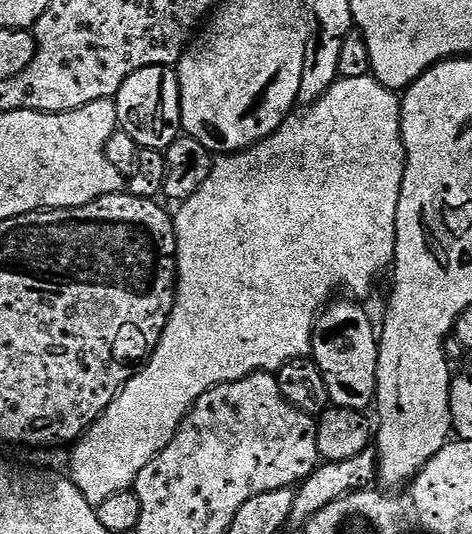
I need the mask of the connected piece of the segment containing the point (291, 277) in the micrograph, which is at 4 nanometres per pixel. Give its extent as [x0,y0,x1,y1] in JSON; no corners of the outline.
[71,76,406,506]

